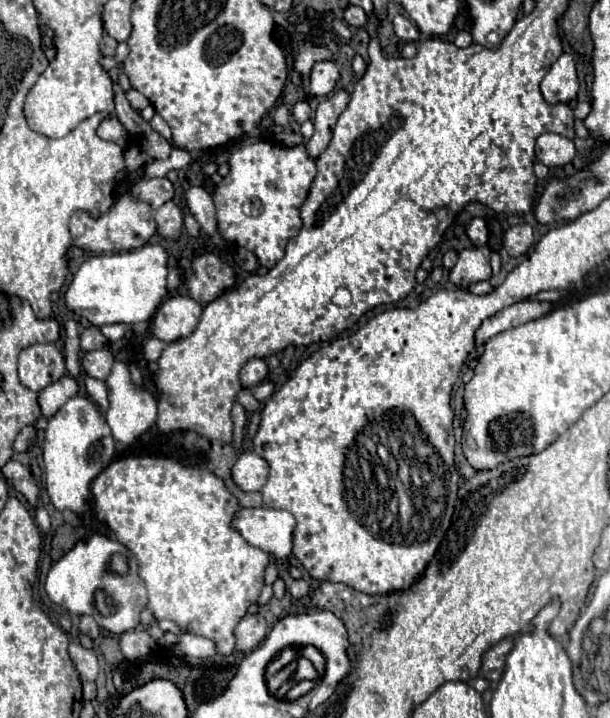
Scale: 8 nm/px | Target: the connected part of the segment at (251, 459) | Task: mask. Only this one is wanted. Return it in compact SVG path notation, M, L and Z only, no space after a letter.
M242 452L232 468L234 482L244 492L258 492L268 480L268 462L256 452Z

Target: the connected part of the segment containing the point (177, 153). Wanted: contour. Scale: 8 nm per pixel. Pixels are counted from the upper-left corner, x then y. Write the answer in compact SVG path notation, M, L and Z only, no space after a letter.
M172 148L172 154L170 154L170 164L172 164L172 168L180 170L180 168L184 168L188 162L190 162L190 154L188 154L186 150L182 150L182 148Z

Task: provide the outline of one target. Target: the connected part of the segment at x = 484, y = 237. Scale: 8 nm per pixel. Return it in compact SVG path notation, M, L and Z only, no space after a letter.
M474 218L468 226L466 226L466 236L474 246L486 246L488 242L488 228L486 222L482 218Z

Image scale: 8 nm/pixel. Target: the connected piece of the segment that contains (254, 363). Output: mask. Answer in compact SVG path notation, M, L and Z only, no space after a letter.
M252 358L240 372L240 380L242 380L242 386L244 388L250 388L250 386L256 386L260 384L268 374L268 368L266 368L266 362L260 360L260 358Z

